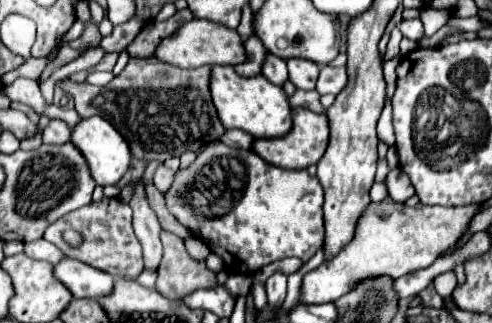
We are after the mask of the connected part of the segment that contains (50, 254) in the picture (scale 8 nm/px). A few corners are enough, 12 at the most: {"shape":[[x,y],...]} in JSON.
{"shape":[[46,240],[24,244],[34,260],[58,264],[64,252]]}

